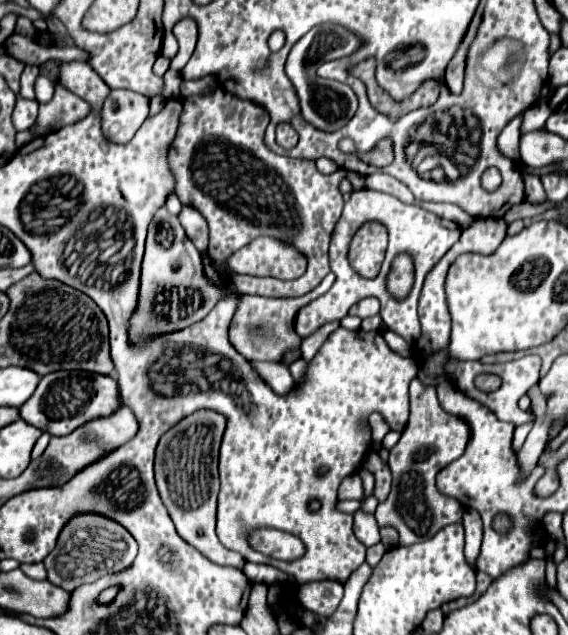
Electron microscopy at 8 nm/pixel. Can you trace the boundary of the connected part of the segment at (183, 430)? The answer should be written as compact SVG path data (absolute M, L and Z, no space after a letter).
M196 410L192 416L182 418L160 438L154 472L160 498L178 534L198 552L202 552L210 562L242 570L244 558L232 550L226 550L216 536L216 496L220 490L218 450L224 430L226 418L212 410Z

